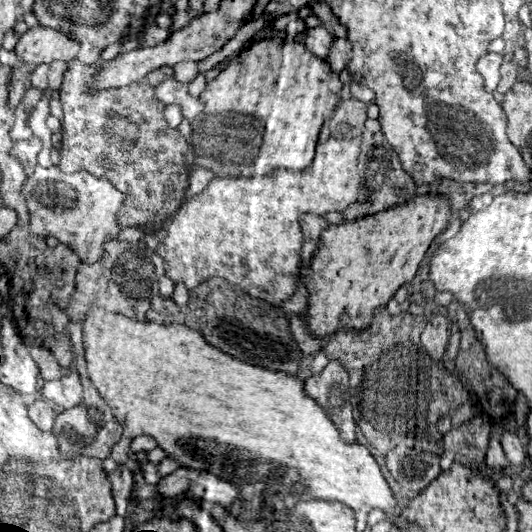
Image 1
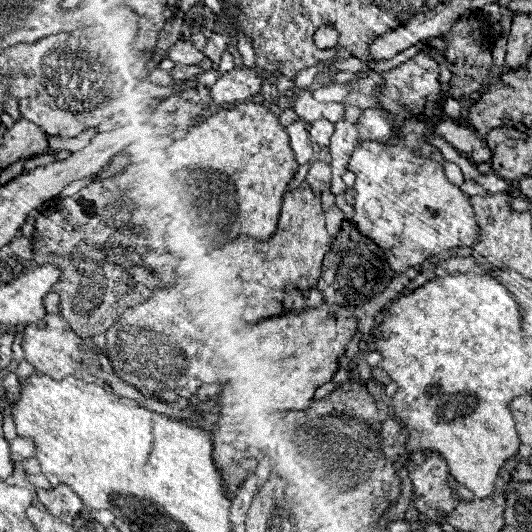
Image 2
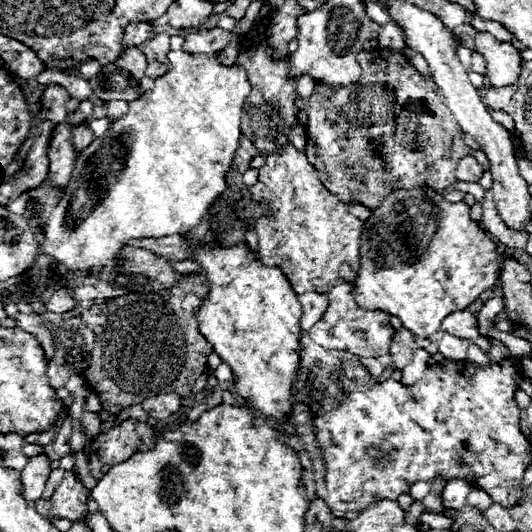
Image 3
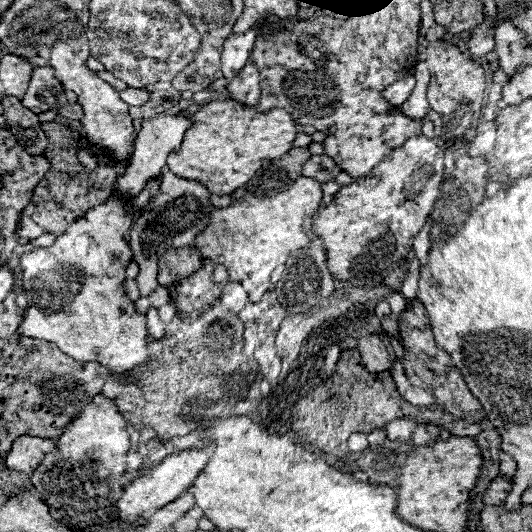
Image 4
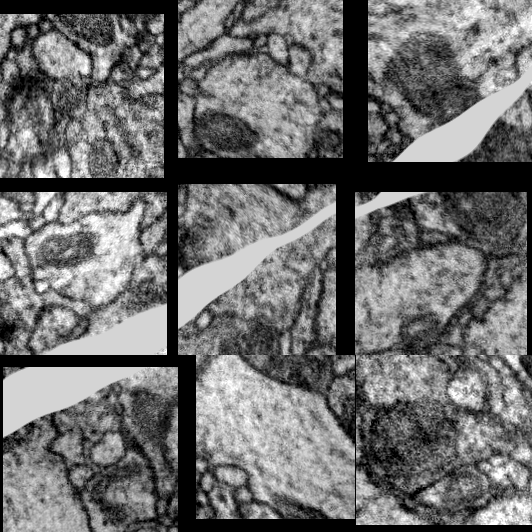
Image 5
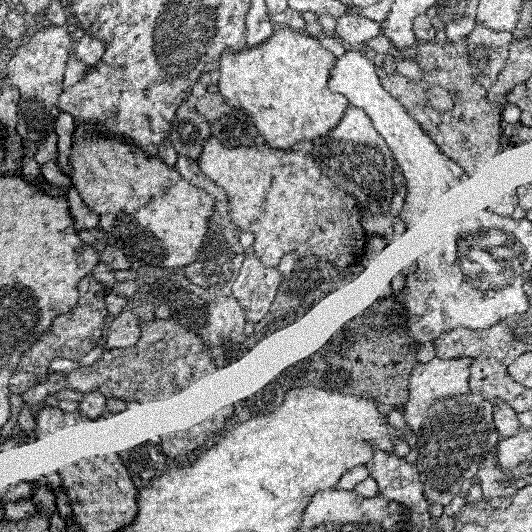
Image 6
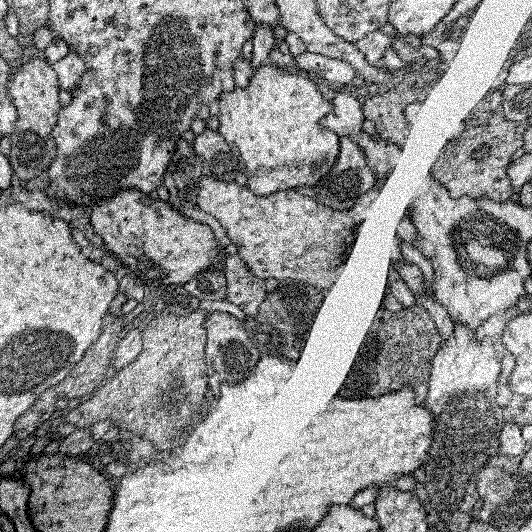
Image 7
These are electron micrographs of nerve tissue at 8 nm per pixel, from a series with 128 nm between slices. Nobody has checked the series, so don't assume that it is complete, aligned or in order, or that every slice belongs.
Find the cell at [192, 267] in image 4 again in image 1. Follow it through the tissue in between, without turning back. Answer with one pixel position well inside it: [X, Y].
[124, 281]

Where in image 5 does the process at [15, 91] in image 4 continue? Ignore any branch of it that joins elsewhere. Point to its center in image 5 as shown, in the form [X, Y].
[53, 52]

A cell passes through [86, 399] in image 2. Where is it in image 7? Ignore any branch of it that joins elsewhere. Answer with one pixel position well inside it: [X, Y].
[272, 496]

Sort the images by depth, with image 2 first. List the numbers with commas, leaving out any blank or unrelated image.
2, 3, 1, 5, 7, 6, 4

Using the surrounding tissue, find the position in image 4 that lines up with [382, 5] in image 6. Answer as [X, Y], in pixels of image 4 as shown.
[118, 86]

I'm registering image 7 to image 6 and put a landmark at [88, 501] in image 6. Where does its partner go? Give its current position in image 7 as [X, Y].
[40, 504]

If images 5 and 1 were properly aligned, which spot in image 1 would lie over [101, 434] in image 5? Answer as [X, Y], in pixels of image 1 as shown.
[58, 367]

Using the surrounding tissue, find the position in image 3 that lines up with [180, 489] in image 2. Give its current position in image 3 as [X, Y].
[147, 178]

